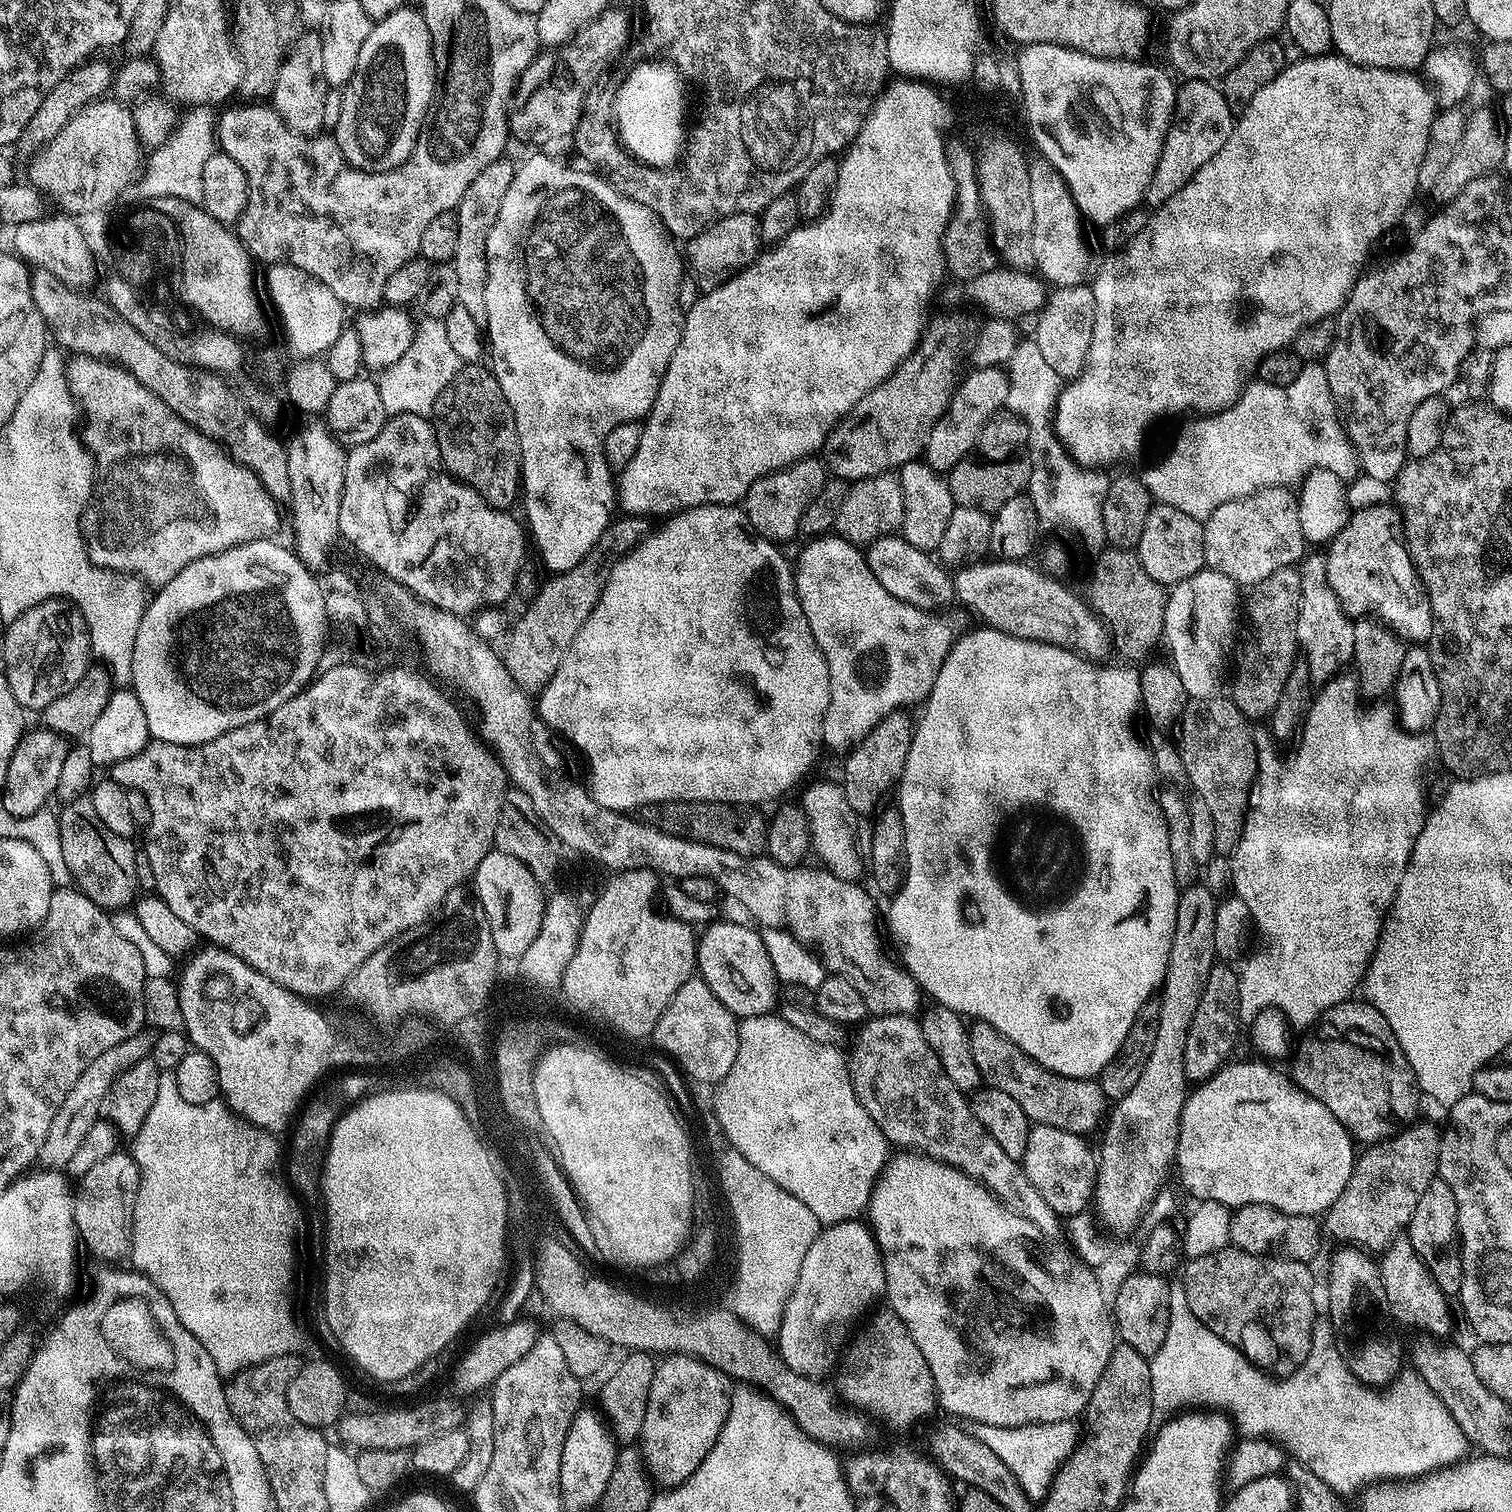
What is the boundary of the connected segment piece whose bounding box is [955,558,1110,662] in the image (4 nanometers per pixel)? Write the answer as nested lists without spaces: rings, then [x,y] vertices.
[[[999,558],[989,559],[987,562],[977,562],[974,564],[965,564],[963,568],[955,573],[956,576],[956,596],[968,608],[973,608],[978,615],[981,616],[983,623],[989,628],[997,628],[1001,634],[1006,636],[1013,636],[1014,638],[1022,638],[1023,640],[1037,640],[1043,644],[1053,644],[1059,648],[1075,649],[1079,655],[1093,661],[1100,662],[1105,659],[1104,655],[1110,652],[1110,633],[1103,620],[1092,611],[1091,607],[1083,599],[1080,600],[1067,588],[1064,584],[1059,584],[1052,576],[1043,576],[1036,568],[1031,568],[1031,563],[1017,562],[1014,560],[1002,560]]]

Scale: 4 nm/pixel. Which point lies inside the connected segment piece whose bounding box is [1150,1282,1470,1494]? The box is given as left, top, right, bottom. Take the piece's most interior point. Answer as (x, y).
(1351, 1434)

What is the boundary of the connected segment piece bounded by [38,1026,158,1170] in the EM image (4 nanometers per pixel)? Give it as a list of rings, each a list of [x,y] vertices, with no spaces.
[[[151,1026],[140,1028],[138,1034],[122,1038],[118,1046],[110,1046],[110,1050],[98,1054],[98,1058],[94,1058],[94,1062],[90,1062],[90,1066],[82,1070],[82,1078],[78,1078],[78,1082],[70,1086],[66,1102],[58,1106],[58,1114],[54,1114],[54,1122],[50,1122],[50,1130],[46,1133],[46,1140],[42,1142],[38,1155],[41,1169],[60,1170],[67,1166],[70,1158],[74,1158],[78,1146],[82,1146],[82,1138],[86,1138],[87,1132],[90,1131],[90,1126],[94,1126],[97,1120],[101,1119],[104,1099],[112,1083],[122,1074],[126,1074],[126,1070],[130,1070],[134,1062],[142,1062],[151,1057],[157,1035],[157,1029]]]

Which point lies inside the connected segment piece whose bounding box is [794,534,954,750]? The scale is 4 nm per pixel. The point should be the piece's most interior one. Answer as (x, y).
(882, 654)

